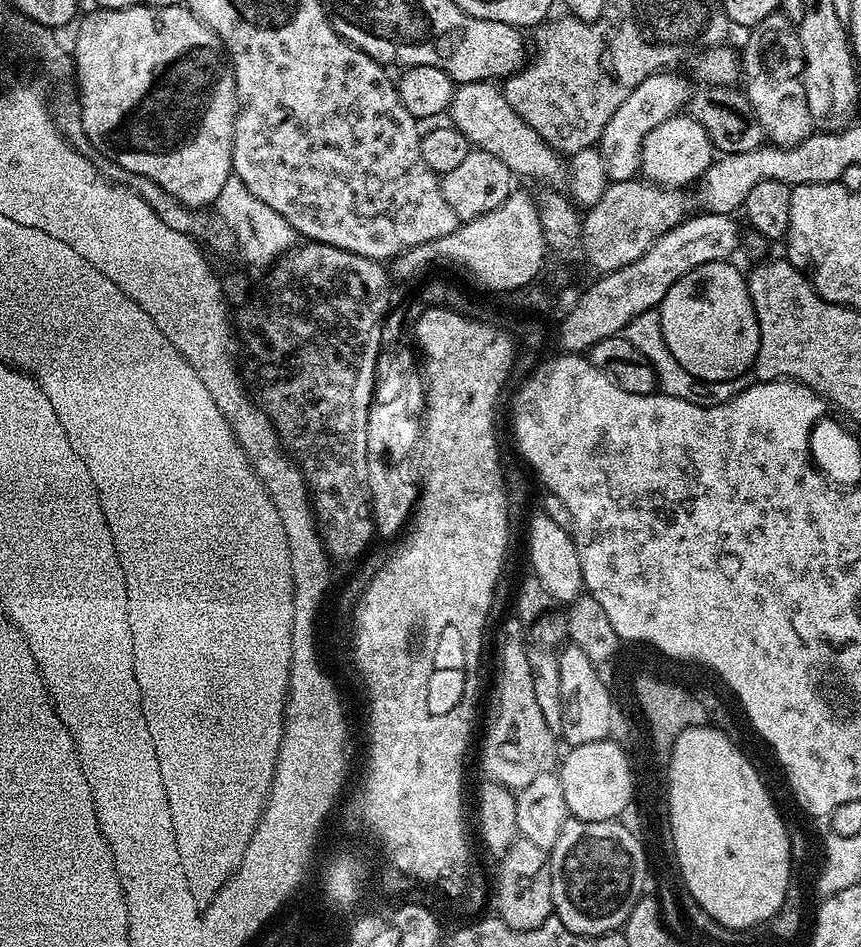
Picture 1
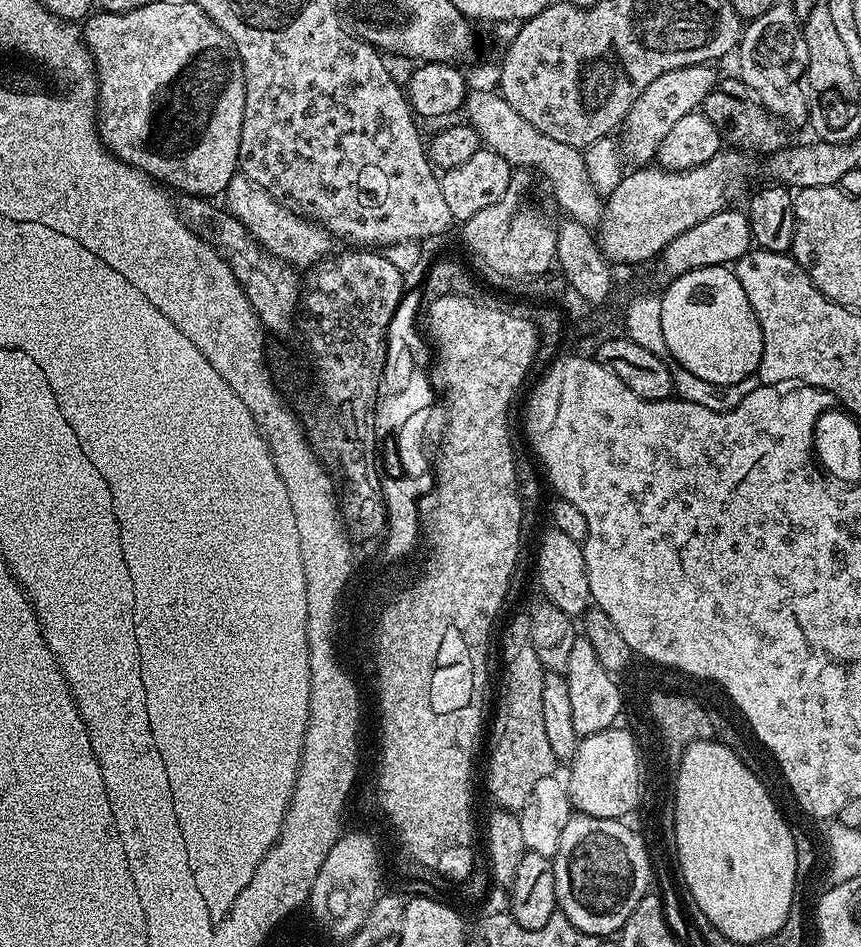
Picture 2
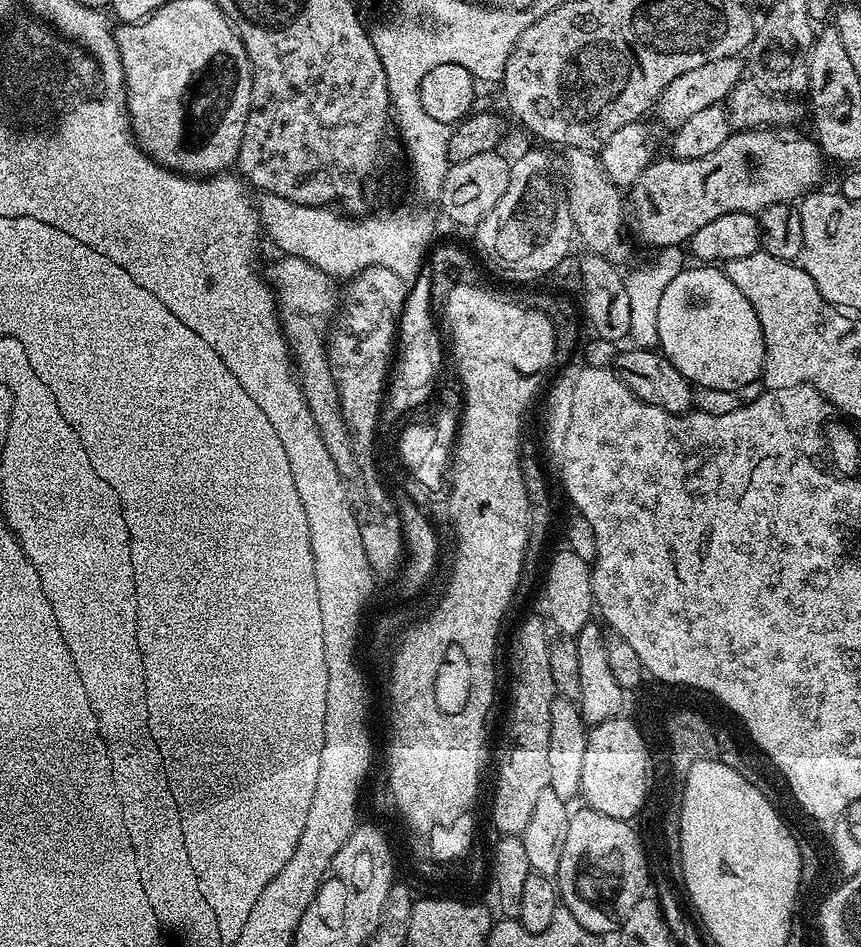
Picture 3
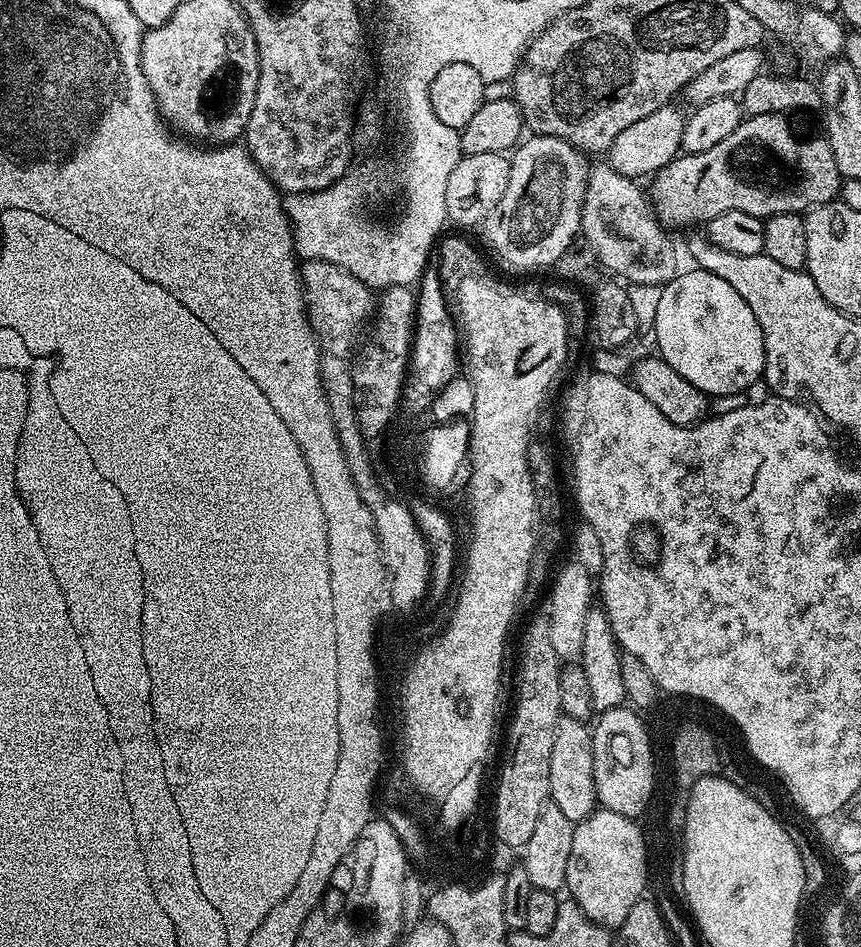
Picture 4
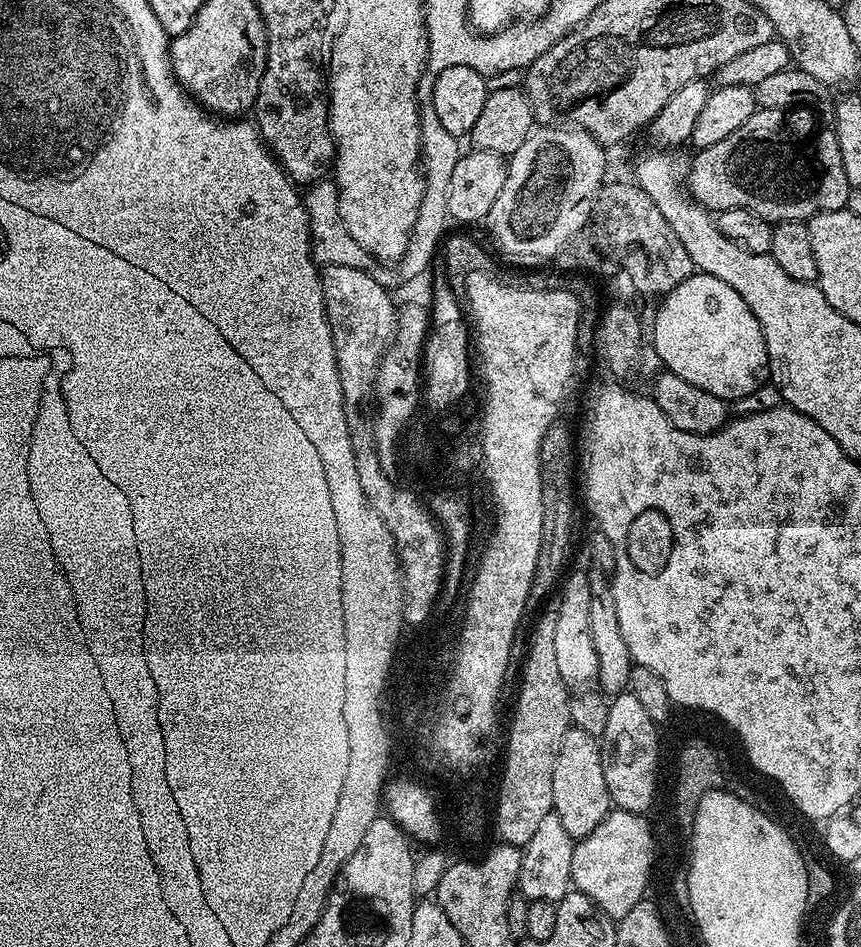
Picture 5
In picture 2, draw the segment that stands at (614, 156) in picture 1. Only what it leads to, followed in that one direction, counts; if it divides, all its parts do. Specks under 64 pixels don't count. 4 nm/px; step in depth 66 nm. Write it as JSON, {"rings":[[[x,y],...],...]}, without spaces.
{"rings":[[[711,63],[682,66],[678,70],[663,72],[658,78],[654,78],[654,82],[650,82],[650,86],[638,98],[638,102],[634,102],[622,125],[625,144],[623,147],[626,149],[629,165],[648,166],[656,160],[656,151],[660,148],[662,138],[666,138],[666,134],[670,134],[670,130],[682,118],[686,118],[686,114],[697,111],[716,87],[718,75],[716,76],[712,68],[715,67]]]}

